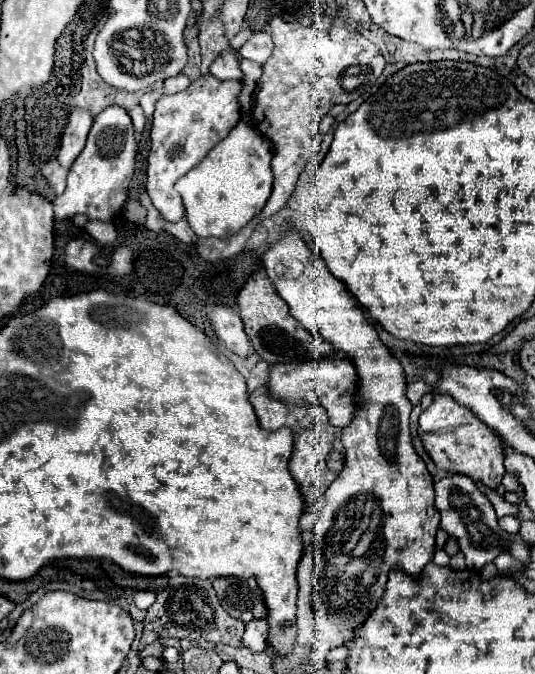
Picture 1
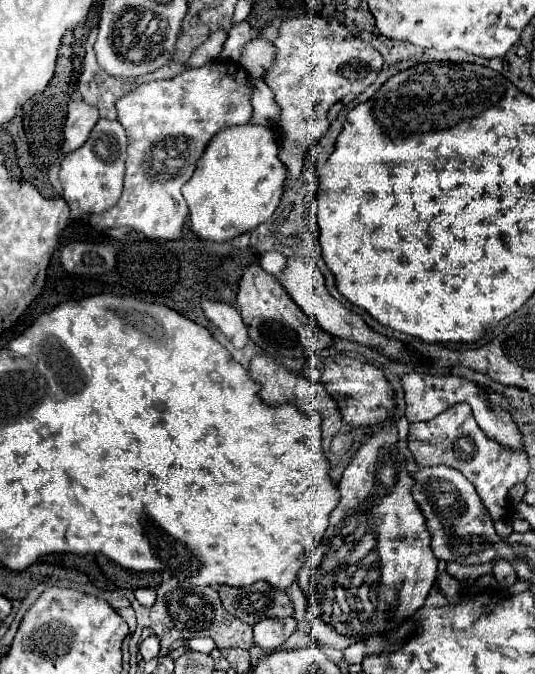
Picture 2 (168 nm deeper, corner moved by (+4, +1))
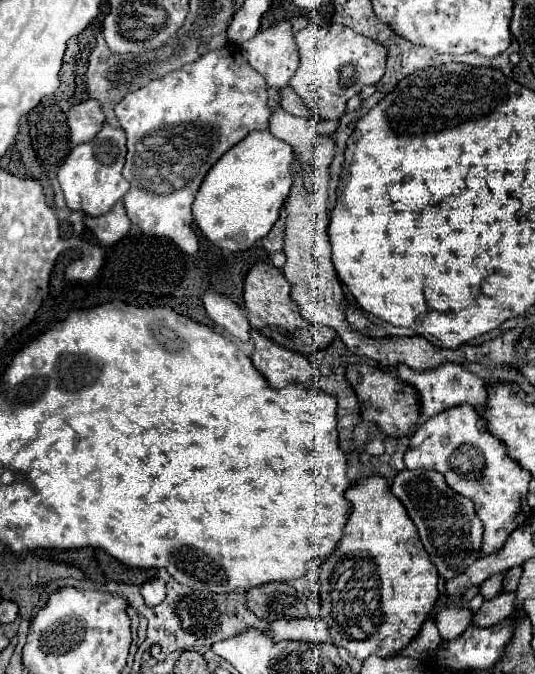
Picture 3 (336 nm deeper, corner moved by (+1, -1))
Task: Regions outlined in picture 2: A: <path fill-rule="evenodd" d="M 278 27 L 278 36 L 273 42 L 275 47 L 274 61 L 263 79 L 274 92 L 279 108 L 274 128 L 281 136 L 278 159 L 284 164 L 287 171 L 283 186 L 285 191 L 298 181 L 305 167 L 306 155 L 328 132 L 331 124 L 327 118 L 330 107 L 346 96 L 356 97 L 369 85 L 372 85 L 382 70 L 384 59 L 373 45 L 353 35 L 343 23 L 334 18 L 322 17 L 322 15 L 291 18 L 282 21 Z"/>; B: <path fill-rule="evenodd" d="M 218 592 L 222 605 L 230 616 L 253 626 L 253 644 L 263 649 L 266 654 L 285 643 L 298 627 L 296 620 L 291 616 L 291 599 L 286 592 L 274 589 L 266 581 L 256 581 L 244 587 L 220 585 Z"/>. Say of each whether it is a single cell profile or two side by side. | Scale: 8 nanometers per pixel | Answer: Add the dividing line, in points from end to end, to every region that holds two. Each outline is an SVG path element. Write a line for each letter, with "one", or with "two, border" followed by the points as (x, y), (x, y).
A: one
B: two, border (290, 616), (267, 617), (258, 620), (252, 625)

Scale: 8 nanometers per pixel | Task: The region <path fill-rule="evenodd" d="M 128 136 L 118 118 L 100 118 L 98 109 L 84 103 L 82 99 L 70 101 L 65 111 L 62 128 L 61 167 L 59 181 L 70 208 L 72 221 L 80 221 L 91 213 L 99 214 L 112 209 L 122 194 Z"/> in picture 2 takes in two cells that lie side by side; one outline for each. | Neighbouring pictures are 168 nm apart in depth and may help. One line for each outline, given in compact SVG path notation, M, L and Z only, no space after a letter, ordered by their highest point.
M74 99L68 103L64 128L62 128L61 154L63 157L77 151L86 143L99 119L101 118L98 109L87 105L82 99Z
M101 118L94 125L86 143L63 157L59 172L59 181L64 190L61 197L70 208L72 221L80 221L91 213L104 213L118 203L123 188L127 148L128 136L118 118Z

